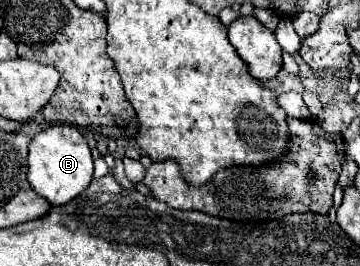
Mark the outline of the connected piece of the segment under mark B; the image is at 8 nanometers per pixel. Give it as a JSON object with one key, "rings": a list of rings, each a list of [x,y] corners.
{"rings":[[[49,125],[37,133],[29,145],[27,181],[33,191],[45,197],[51,205],[63,205],[83,193],[93,179],[91,149],[75,125]]]}

